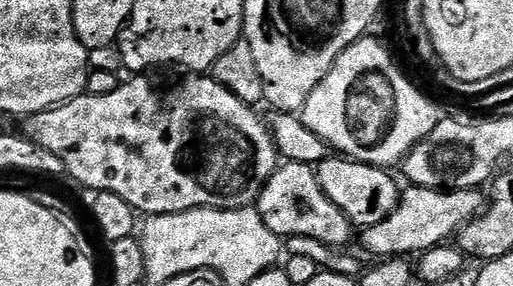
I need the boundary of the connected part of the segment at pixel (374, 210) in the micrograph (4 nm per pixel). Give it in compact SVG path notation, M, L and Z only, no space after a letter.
M340 155L329 156L327 161L315 166L315 170L318 183L322 191L326 191L330 203L341 209L353 226L367 227L382 223L382 219L389 217L398 207L402 189L401 186L396 186L389 170L380 169L377 165L364 165Z

